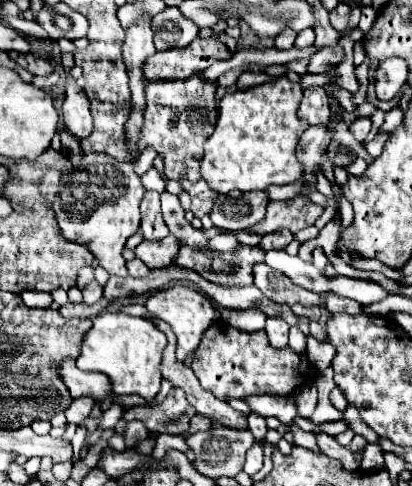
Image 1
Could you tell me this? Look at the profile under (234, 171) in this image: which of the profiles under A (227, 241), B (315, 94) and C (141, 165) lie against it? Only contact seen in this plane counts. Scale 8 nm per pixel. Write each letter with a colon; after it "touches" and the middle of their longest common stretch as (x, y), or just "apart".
A: apart
B: touches (298, 108)
C: apart

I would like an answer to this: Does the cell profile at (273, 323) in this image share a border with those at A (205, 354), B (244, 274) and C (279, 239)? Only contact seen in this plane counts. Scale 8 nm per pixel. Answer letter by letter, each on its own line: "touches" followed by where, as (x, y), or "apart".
A: touches (271, 344)
B: apart
C: apart

